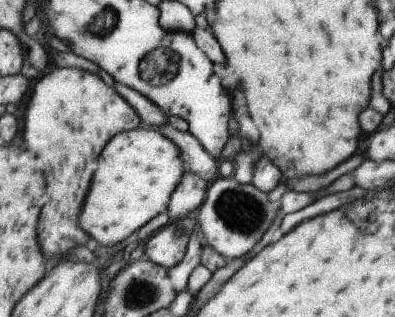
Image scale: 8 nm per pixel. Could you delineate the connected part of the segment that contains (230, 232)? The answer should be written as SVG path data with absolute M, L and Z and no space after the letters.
M231 175L216 179L207 189L197 219L206 243L226 260L231 261L246 256L280 217L278 204L271 202L268 193L258 190L252 182L240 184Z

